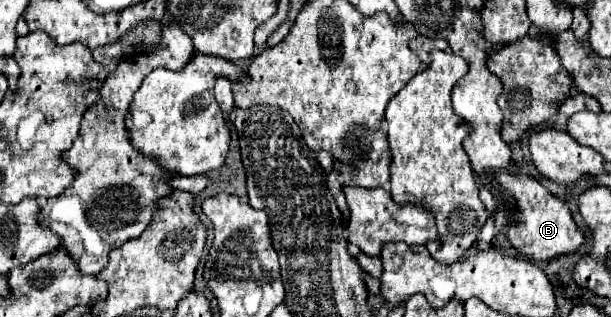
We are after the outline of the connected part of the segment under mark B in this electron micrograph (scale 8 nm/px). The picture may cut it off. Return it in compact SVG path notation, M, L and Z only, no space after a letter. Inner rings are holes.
M510 172L500 174L494 180L506 188L506 194L518 206L518 224L508 230L508 240L520 252L520 256L526 256L534 262L544 262L562 254L574 254L586 242L584 232L576 226L570 214L570 208L558 196L548 192L538 180Z

